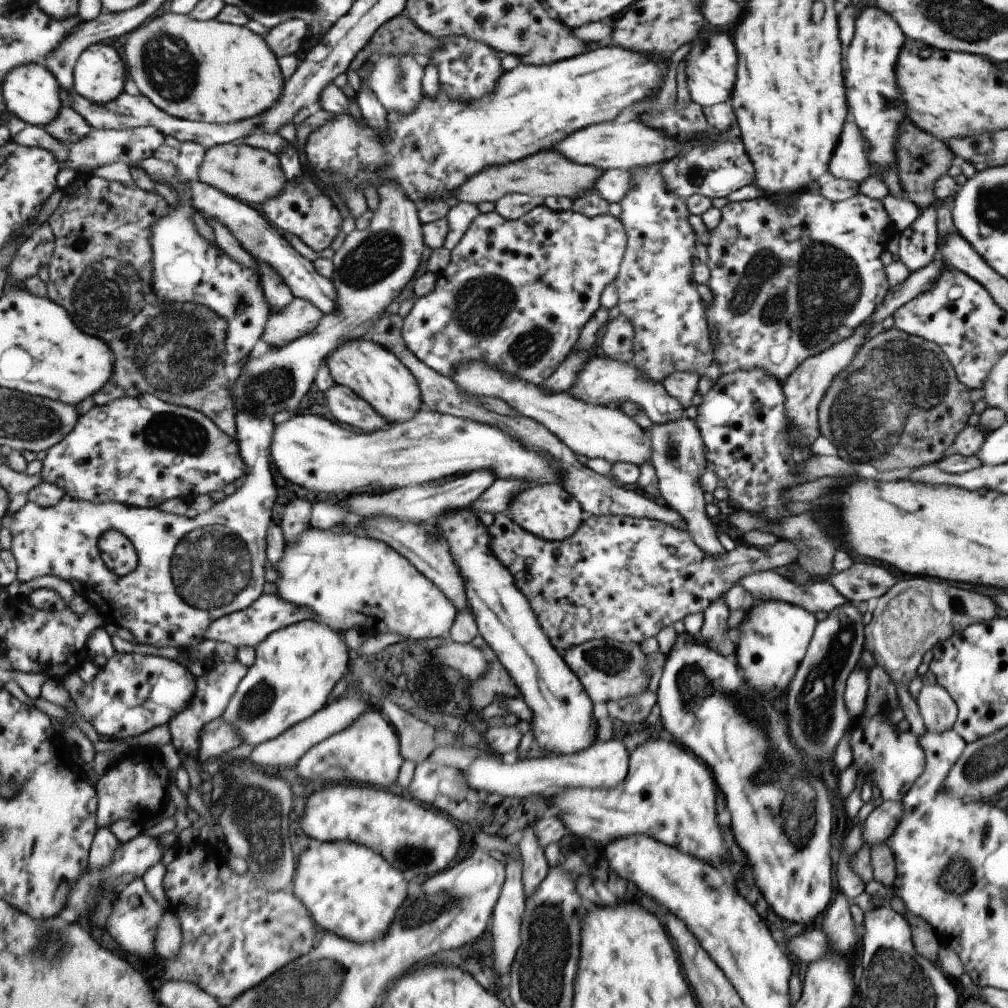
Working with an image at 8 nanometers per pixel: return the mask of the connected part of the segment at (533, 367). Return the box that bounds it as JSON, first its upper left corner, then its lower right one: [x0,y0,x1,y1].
[404,204,627,385]

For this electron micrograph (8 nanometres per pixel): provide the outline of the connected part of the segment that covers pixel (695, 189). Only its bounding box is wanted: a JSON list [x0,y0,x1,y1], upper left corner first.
[659,129,754,199]

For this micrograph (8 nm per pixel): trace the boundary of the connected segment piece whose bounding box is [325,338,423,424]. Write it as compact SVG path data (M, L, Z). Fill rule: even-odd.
M365 338L349 340L331 352L325 362L337 384L356 392L374 406L379 414L389 419L390 424L407 422L423 408L422 392L414 373L386 346Z

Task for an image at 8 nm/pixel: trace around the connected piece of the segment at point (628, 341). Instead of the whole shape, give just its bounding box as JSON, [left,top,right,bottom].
[595,313,634,361]

